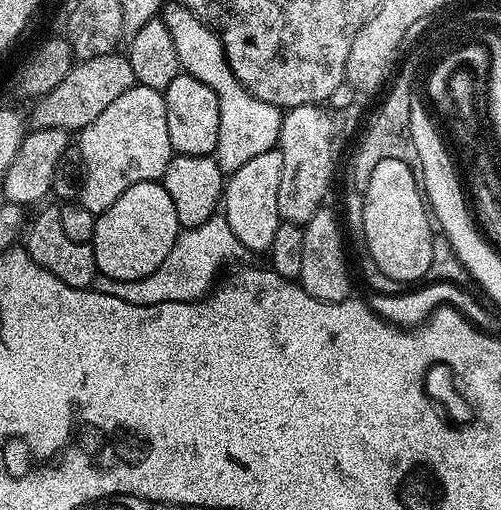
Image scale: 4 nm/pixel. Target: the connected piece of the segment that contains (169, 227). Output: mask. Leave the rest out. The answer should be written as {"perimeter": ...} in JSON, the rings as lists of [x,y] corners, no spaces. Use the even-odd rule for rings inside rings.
{"perimeter":[[[163,181],[134,184],[96,219],[90,243],[96,269],[105,278],[123,282],[150,276],[150,272],[170,256],[170,248],[174,248],[174,240],[181,229],[178,214],[174,212],[174,202],[170,200]]]}

